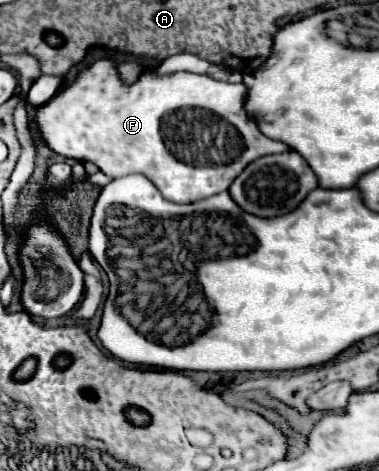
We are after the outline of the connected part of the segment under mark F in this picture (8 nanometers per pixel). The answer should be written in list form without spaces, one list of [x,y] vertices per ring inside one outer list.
[[[98,59],[90,69],[84,69],[62,93],[40,105],[36,109],[34,121],[54,153],[66,159],[92,161],[112,179],[130,173],[142,173],[154,181],[164,199],[174,203],[194,203],[226,191],[248,163],[264,155],[290,151],[286,143],[274,141],[258,129],[256,119],[244,109],[246,99],[248,87],[244,83],[224,83],[196,73],[158,77],[154,71],[146,71],[134,85],[124,87],[118,79],[114,63],[110,59]]]

